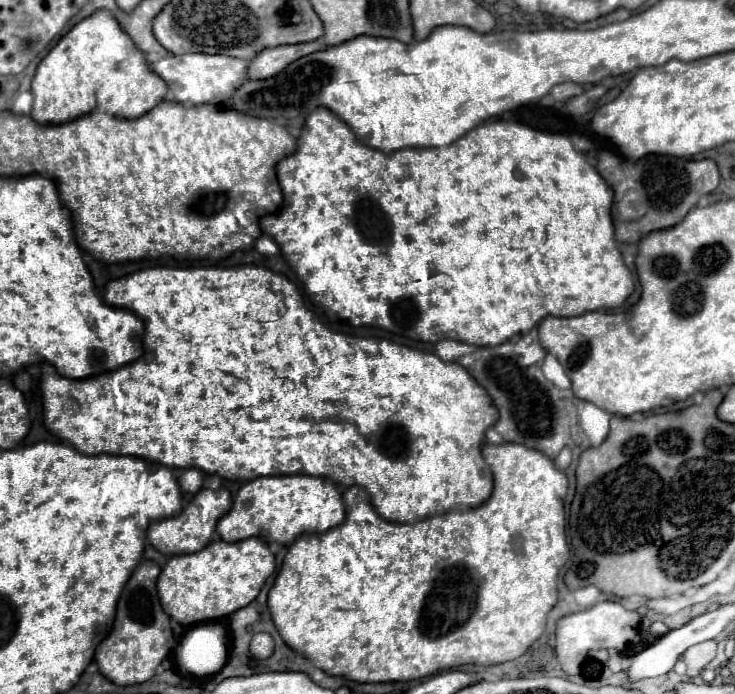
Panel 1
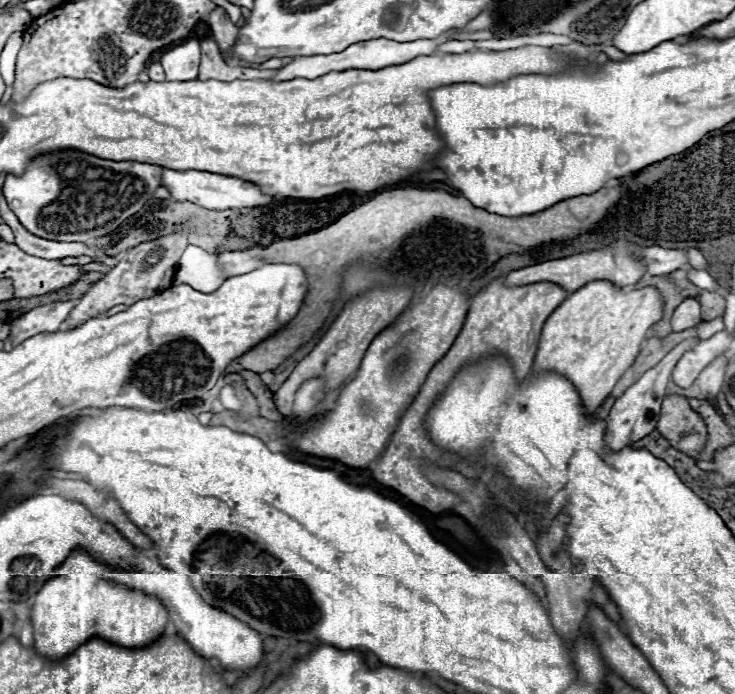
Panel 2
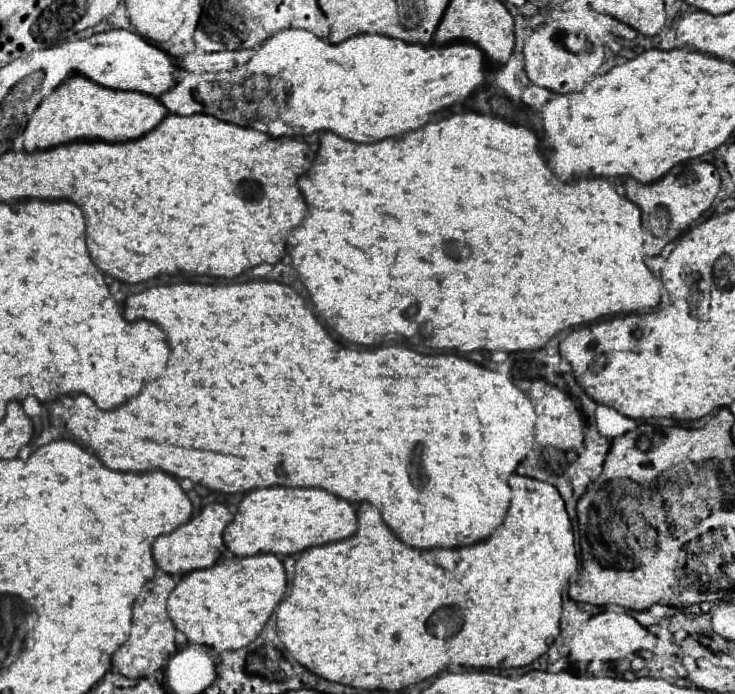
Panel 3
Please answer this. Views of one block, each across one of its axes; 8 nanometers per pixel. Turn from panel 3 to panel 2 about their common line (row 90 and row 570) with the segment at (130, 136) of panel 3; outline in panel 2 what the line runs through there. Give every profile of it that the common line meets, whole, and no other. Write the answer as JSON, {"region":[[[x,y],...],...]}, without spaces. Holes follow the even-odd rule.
{"region":[[[72,550],[72,554],[56,566],[54,574],[36,594],[32,606],[34,648],[44,658],[62,658],[82,646],[86,640],[100,636],[118,646],[148,646],[158,640],[166,628],[168,612],[162,602],[108,582],[108,574],[118,568],[94,558],[86,550]]]}

